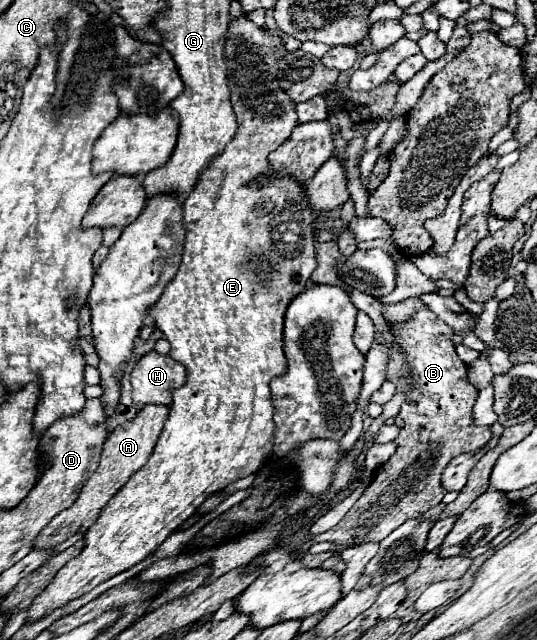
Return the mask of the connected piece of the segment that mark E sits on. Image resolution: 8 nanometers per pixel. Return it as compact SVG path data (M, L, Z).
M246 16L230 24L226 64L232 106L238 118L238 132L232 138L232 144L228 144L228 148L224 148L224 152L220 152L220 156L216 156L216 160L204 168L200 184L196 184L192 196L184 200L186 240L182 262L176 276L162 292L160 300L150 308L150 316L156 320L156 328L170 342L170 358L186 366L188 380L182 388L174 390L170 416L150 460L102 508L98 520L84 534L84 550L64 568L60 568L48 588L44 588L42 596L34 600L34 604L28 608L26 624L44 618L52 610L68 604L74 598L80 598L108 578L142 562L184 520L196 512L208 494L254 474L272 450L274 406L270 400L270 380L282 376L282 372L288 370L282 352L284 312L292 298L306 290L310 274L316 268L316 216L308 206L304 186L292 178L252 184L256 176L266 172L268 154L288 140L298 122L296 104L274 82L274 76L278 74L278 62L284 54L284 42L254 26Z

